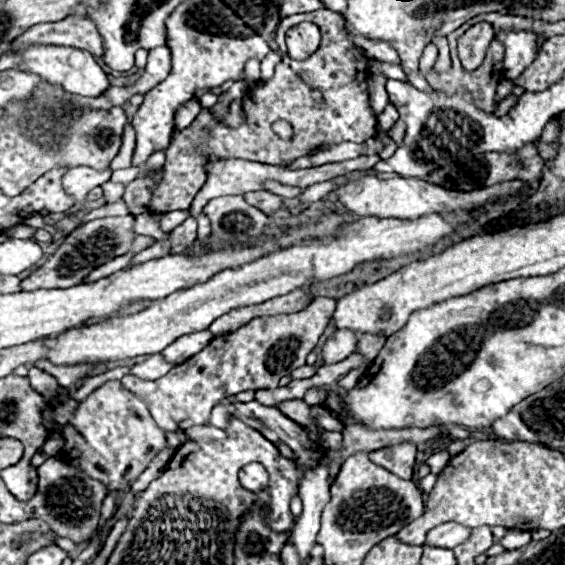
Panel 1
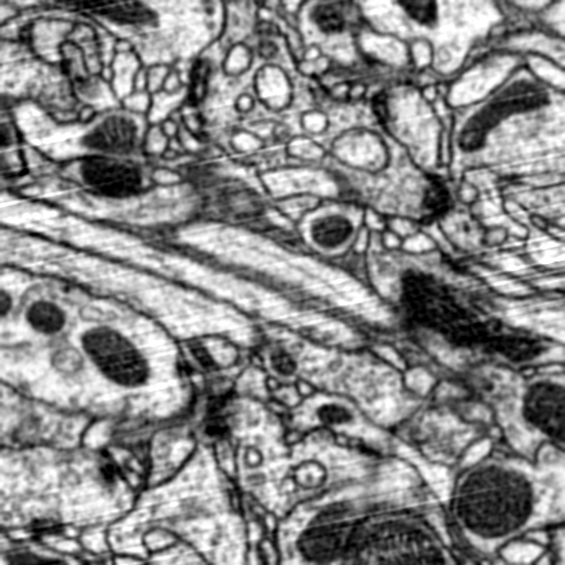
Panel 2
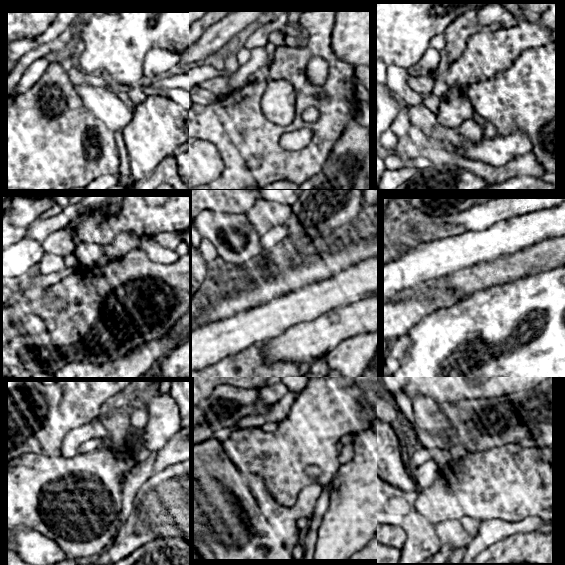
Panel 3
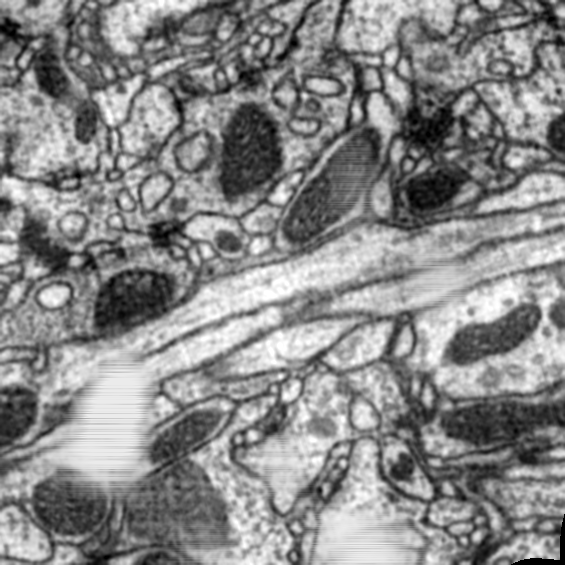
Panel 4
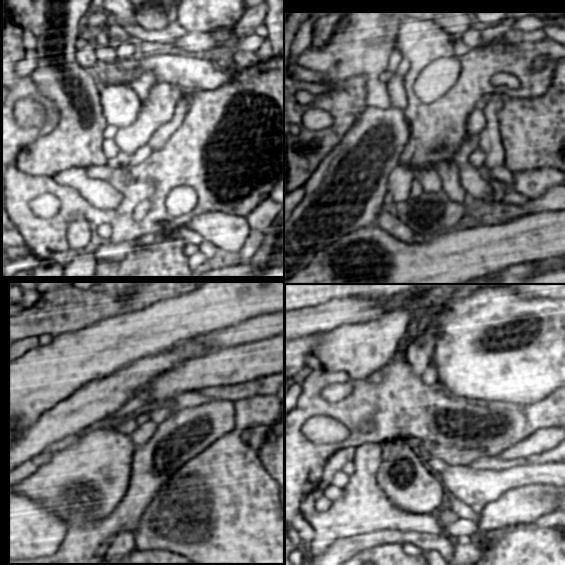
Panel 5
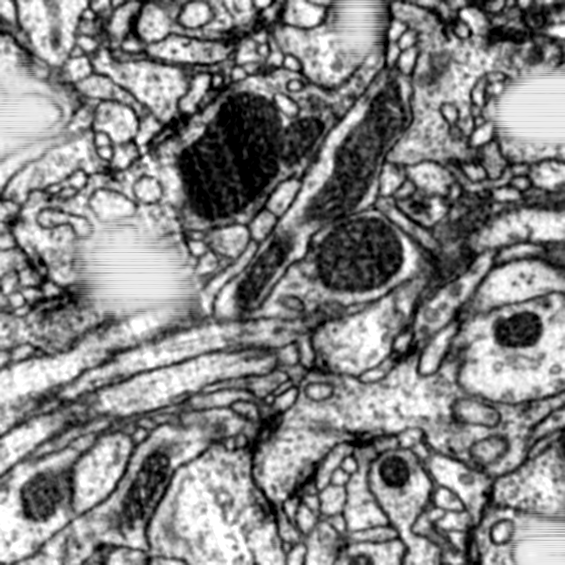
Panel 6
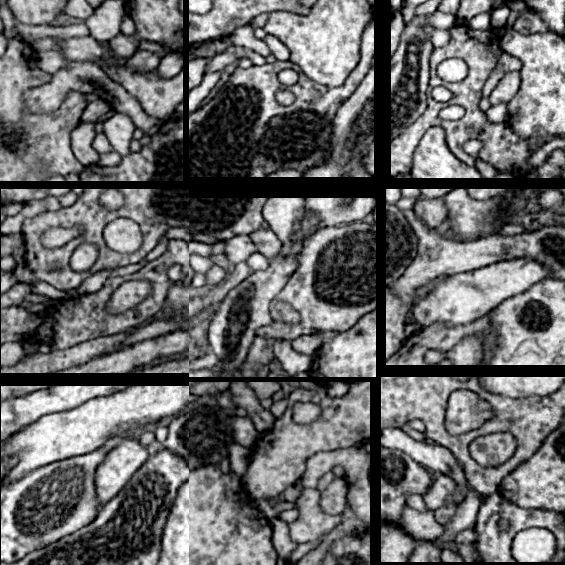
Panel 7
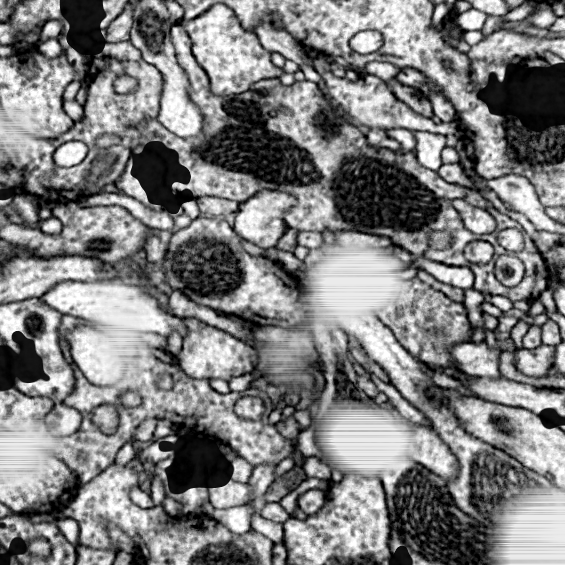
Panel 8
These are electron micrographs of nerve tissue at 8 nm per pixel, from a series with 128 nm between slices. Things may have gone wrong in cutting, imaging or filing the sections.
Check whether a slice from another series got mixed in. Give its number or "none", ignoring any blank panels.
none

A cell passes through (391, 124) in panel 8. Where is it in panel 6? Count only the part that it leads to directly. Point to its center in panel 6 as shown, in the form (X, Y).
(159, 87)

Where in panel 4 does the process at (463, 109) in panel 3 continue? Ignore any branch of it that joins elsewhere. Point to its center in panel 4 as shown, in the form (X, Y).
(479, 125)

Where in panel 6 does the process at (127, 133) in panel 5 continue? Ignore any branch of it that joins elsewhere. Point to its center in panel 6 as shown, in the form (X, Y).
(123, 157)

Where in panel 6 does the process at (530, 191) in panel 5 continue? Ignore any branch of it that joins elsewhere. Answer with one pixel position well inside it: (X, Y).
(551, 176)

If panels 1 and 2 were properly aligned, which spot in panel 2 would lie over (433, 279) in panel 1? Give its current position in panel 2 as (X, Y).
(131, 279)

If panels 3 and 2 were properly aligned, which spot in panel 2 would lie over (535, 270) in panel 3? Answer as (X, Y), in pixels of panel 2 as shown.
(36, 260)

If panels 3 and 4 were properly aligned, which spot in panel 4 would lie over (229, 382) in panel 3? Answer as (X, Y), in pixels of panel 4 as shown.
(224, 389)

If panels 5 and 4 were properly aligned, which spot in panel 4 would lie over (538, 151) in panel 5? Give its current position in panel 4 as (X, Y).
(536, 138)

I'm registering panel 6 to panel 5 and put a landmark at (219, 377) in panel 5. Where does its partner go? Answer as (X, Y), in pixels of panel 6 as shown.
(209, 380)

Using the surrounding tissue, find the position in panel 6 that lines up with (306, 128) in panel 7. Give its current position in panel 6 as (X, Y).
(310, 140)

